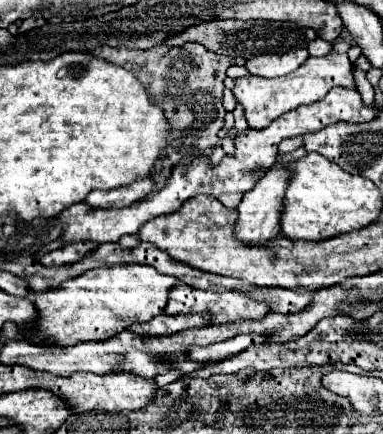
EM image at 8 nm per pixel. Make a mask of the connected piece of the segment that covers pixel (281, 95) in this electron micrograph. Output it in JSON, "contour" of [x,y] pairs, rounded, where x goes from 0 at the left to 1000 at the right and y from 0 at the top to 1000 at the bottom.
{"contour":[[[867,118],[851,131],[804,131],[768,168],[757,168],[747,177],[715,177],[715,182],[668,177],[668,173],[627,177],[627,182],[616,182],[606,214],[637,247],[648,293],[684,297],[684,293],[700,293],[721,270],[731,270],[747,256],[762,256],[783,242],[833,233],[872,200],[930,205],[930,187],[924,187],[919,164],[924,164],[924,150],[914,145],[909,127]]]}

